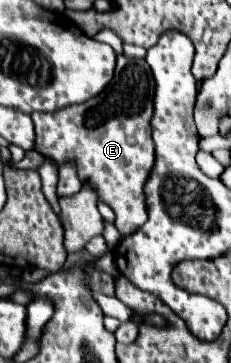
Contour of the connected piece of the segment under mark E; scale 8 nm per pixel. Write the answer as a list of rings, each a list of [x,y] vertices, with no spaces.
[[[117,56],[117,68],[113,80],[107,84],[107,88],[77,106],[67,106],[55,112],[33,112],[33,124],[37,128],[35,132],[35,150],[43,154],[45,158],[53,160],[57,166],[59,164],[73,164],[77,170],[79,180],[89,184],[93,192],[97,192],[97,198],[105,204],[109,204],[117,216],[115,226],[121,232],[121,236],[133,234],[141,224],[147,220],[147,210],[145,210],[145,192],[143,186],[149,178],[149,172],[155,164],[153,158],[153,140],[151,140],[151,114],[153,114],[153,76],[151,68],[145,60],[137,58],[127,58],[127,56]]]

